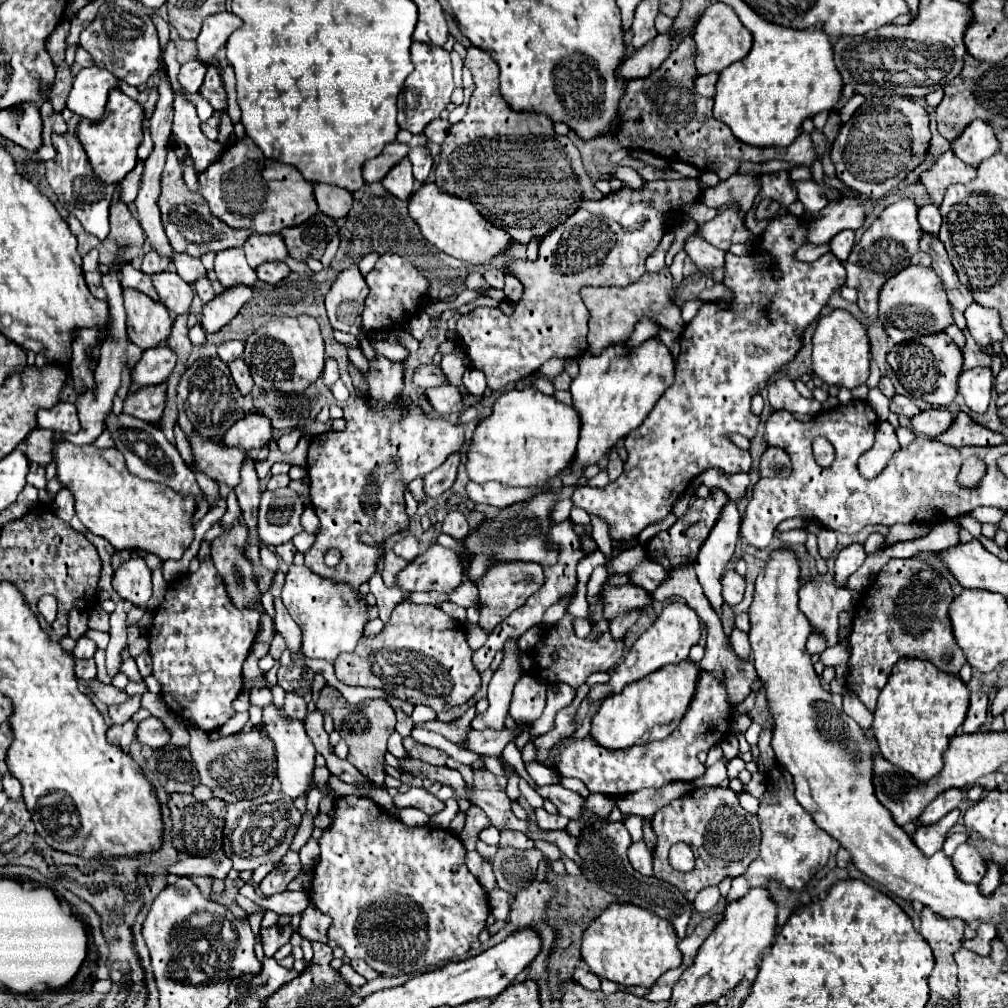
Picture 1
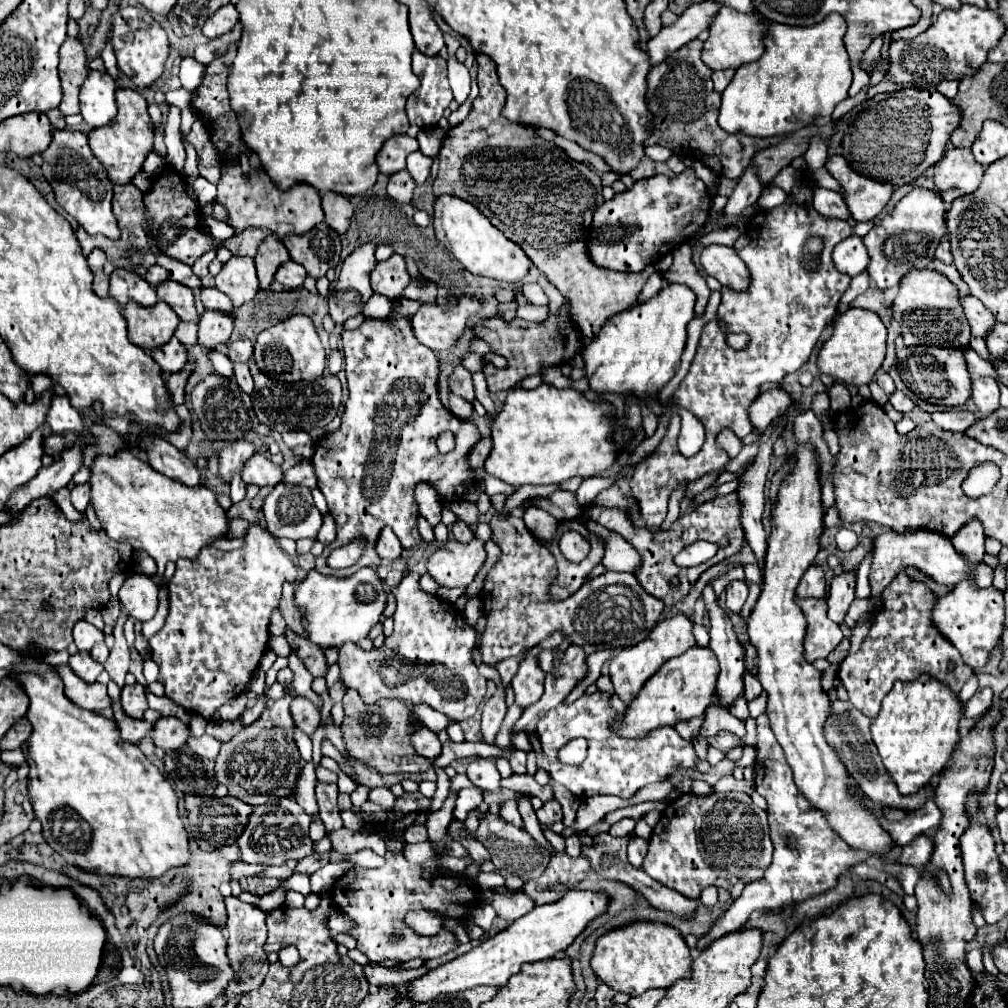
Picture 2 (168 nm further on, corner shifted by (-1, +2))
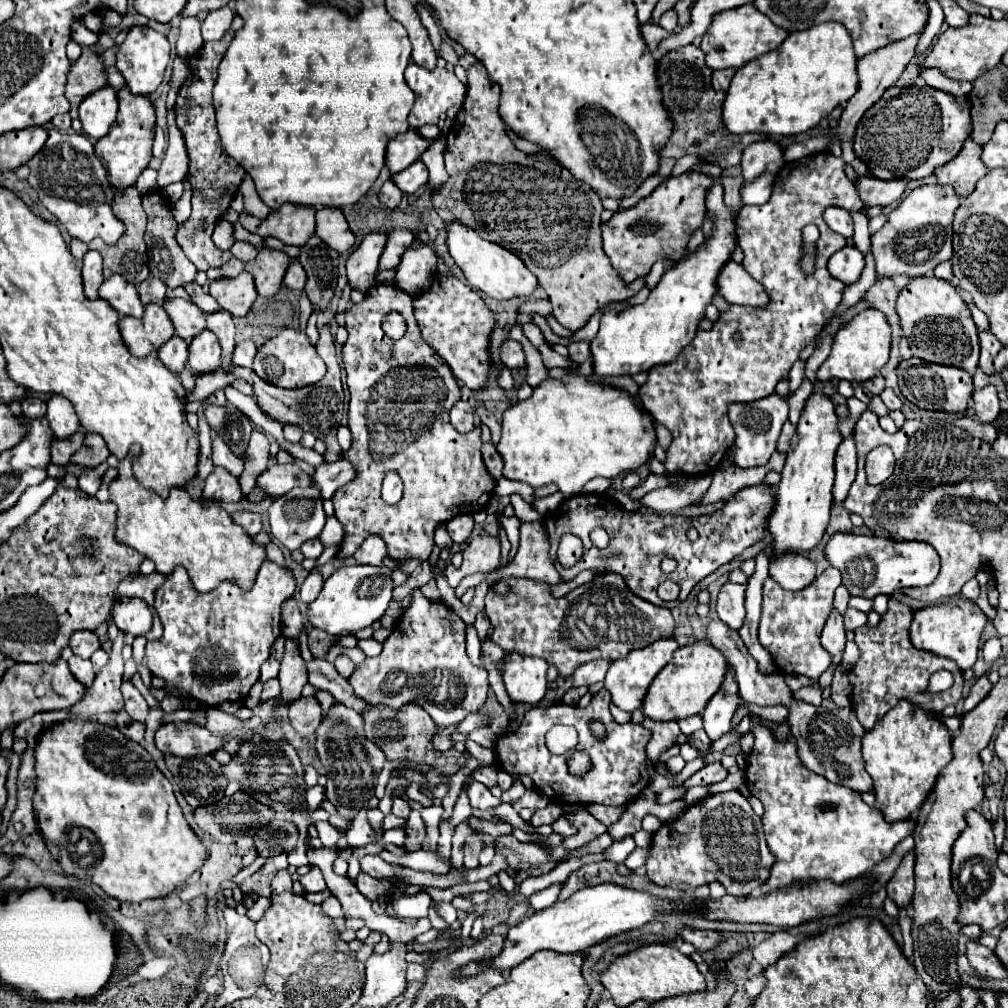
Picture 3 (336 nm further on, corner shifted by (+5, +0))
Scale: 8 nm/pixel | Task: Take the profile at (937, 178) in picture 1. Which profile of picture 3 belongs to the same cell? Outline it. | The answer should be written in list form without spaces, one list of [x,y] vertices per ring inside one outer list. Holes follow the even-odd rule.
[[[967,140],[963,150],[945,166],[935,170],[939,184],[949,184],[955,188],[959,196],[969,196],[975,190],[975,184],[983,174],[987,174],[987,166],[981,160],[981,144]]]

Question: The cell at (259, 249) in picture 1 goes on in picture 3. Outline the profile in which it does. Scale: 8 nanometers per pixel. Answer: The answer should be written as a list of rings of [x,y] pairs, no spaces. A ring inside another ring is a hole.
[[[259,248],[255,260],[245,264],[245,272],[251,272],[255,278],[257,294],[263,298],[271,298],[281,290],[283,276],[289,266],[289,256],[271,248]]]

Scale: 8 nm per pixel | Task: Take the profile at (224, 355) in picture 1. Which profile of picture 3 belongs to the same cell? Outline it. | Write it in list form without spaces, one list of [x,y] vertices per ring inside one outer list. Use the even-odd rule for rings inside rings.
[[[241,342],[241,344],[237,344],[237,348],[233,352],[233,364],[235,366],[251,368],[255,352],[257,352],[257,346],[253,342]]]

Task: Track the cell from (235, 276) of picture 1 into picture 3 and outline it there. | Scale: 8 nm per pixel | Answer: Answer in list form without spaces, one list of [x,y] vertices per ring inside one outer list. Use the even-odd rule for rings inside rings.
[[[241,272],[237,278],[221,278],[209,284],[209,294],[231,316],[245,316],[257,298],[255,284],[249,272]]]

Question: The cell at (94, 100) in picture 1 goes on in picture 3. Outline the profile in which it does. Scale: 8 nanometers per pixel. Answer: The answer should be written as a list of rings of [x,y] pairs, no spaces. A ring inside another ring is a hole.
[[[107,86],[87,96],[79,106],[79,120],[87,136],[99,140],[113,126],[117,116],[117,92]]]

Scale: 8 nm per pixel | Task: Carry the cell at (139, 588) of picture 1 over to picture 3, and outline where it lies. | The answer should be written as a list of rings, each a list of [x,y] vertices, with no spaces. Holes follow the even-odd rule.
[[[119,598],[113,606],[113,620],[131,636],[145,636],[151,630],[151,610],[139,598]]]

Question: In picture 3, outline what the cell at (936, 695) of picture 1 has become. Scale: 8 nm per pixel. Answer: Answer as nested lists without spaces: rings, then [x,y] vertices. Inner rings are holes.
[[[901,700],[863,738],[863,760],[865,770],[873,778],[875,808],[881,810],[887,822],[911,818],[927,800],[939,772],[951,758],[951,732],[943,726],[939,716],[931,716],[909,700]]]

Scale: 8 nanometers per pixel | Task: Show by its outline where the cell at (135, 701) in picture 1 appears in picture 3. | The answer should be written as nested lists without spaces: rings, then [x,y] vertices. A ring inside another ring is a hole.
[[[123,682],[123,684],[121,684],[121,692],[123,692],[123,698],[125,698],[125,712],[127,712],[133,720],[145,722],[147,712],[149,712],[149,706],[147,706],[145,698],[141,696],[141,692],[139,692],[131,682]]]

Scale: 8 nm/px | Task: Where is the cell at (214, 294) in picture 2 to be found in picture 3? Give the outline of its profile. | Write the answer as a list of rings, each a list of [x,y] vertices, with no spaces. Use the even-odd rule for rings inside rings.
[[[215,312],[211,316],[207,316],[207,328],[219,338],[221,344],[221,368],[227,372],[229,368],[233,368],[231,362],[231,352],[235,350],[235,326],[233,326],[233,316],[229,312]]]

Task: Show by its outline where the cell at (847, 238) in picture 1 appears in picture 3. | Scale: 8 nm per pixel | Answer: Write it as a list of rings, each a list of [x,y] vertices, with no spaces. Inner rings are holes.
[[[845,246],[843,250],[835,252],[829,258],[829,272],[833,278],[837,278],[839,282],[843,282],[845,286],[855,284],[863,272],[865,266],[865,258],[857,248]]]

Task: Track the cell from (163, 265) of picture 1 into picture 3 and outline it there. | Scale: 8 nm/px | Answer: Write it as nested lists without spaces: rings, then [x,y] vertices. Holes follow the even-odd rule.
[[[149,278],[149,280],[139,284],[137,292],[139,292],[139,298],[141,298],[143,304],[151,304],[151,302],[163,304],[165,302],[165,284],[161,280]]]

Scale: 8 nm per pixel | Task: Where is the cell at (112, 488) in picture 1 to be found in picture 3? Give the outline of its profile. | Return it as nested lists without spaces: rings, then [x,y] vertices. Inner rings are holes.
[[[131,458],[119,462],[119,478],[111,482],[109,494],[111,502],[119,506],[117,540],[153,560],[159,574],[171,574],[177,566],[183,566],[199,592],[211,592],[223,580],[231,580],[239,584],[239,588],[251,590],[255,576],[267,558],[265,546],[255,544],[217,502],[203,504],[203,500],[193,500],[185,488],[173,488],[169,498],[163,500],[135,480]]]

